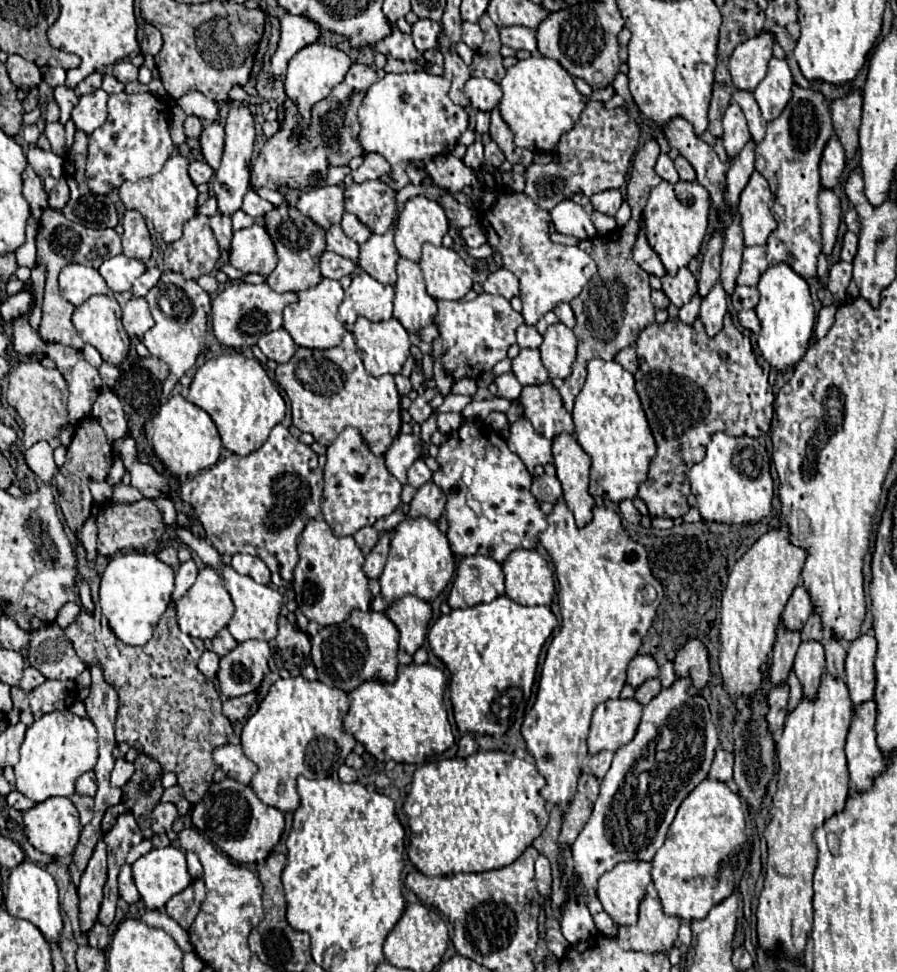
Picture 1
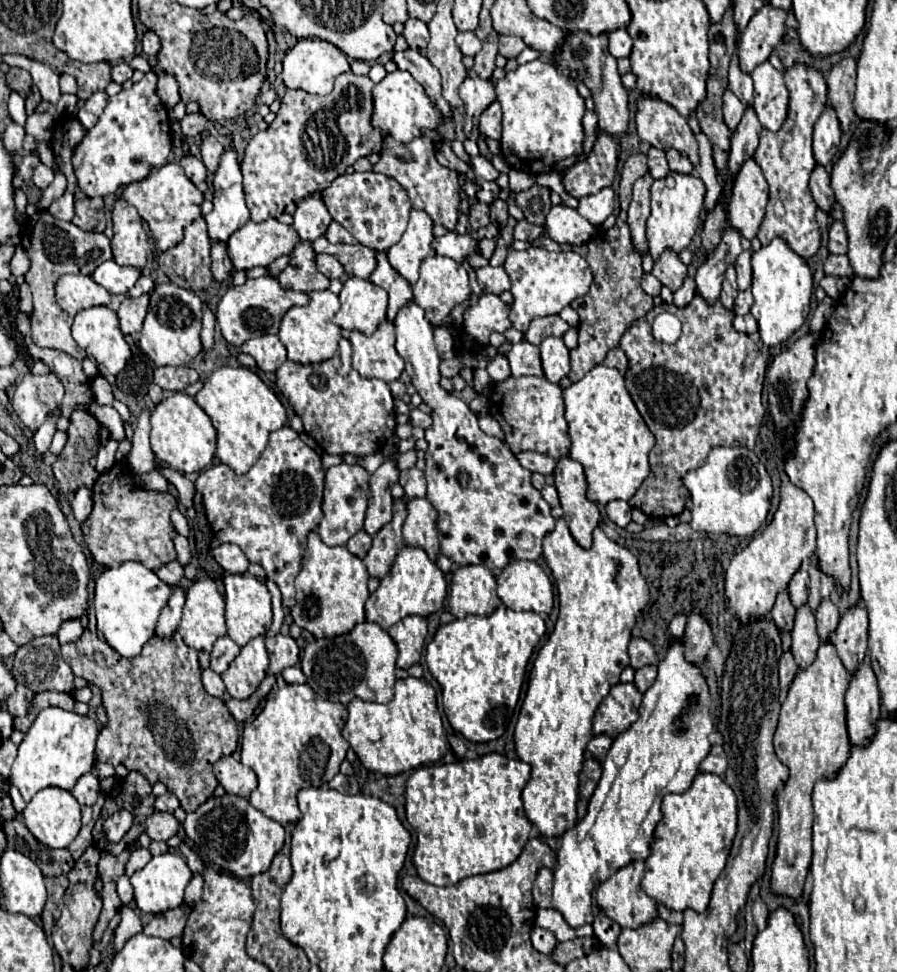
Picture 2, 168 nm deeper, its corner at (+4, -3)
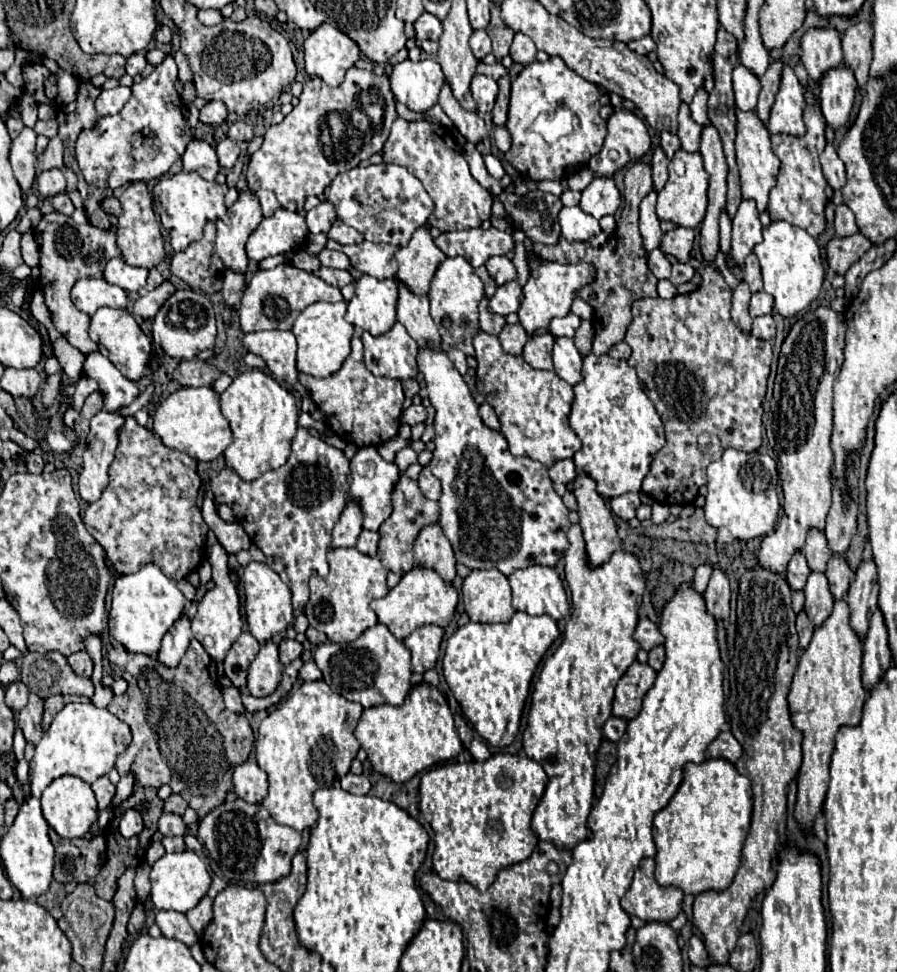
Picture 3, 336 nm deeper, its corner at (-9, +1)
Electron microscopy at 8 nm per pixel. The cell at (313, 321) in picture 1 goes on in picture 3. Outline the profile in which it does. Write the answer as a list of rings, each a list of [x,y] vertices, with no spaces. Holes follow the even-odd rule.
[[[347,301],[339,303],[311,303],[305,307],[293,323],[293,335],[297,337],[297,369],[313,377],[327,377],[335,373],[349,355],[349,341],[353,335],[353,325],[343,319],[347,311]]]

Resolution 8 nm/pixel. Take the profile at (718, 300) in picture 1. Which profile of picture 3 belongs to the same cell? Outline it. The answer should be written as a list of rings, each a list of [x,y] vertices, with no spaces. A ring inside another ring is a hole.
[[[741,201],[737,215],[733,217],[733,235],[731,235],[731,253],[729,259],[743,267],[745,257],[753,251],[753,247],[763,241],[761,237],[763,227],[759,223],[759,211],[755,207],[755,201]]]

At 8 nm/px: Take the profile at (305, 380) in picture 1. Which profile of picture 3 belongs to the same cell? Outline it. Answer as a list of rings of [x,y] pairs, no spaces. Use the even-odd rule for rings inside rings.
[[[353,337],[353,351],[345,359],[343,367],[329,377],[313,377],[307,373],[297,373],[299,383],[311,393],[311,399],[325,415],[325,425],[339,435],[343,441],[357,447],[381,445],[399,433],[403,417],[403,389],[399,379],[375,377],[363,363],[363,343],[359,337]]]

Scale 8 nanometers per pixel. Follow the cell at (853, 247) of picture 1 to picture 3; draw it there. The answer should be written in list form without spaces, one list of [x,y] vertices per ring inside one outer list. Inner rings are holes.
[[[839,205],[835,211],[835,233],[837,237],[851,237],[859,229],[855,225],[855,215],[847,205]]]

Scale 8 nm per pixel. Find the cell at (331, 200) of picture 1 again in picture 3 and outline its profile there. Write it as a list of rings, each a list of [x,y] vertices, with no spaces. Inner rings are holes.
[[[321,201],[307,213],[307,227],[311,233],[329,233],[333,221],[337,219],[335,207],[329,201]]]

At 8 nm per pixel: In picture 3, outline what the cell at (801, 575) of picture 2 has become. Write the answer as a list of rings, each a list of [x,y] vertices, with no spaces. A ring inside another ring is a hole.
[[[811,529],[809,535],[807,535],[807,543],[805,543],[803,553],[805,553],[805,557],[807,557],[807,565],[809,565],[811,571],[825,573],[827,561],[831,559],[831,551],[827,549],[825,533],[821,533],[821,531],[817,531],[817,529]]]

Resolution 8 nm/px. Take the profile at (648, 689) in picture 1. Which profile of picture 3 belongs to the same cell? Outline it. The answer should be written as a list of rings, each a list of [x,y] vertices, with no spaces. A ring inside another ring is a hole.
[[[659,645],[659,647],[655,647],[655,649],[649,651],[649,665],[651,665],[655,671],[659,671],[659,669],[663,667],[663,663],[665,663],[665,647]]]

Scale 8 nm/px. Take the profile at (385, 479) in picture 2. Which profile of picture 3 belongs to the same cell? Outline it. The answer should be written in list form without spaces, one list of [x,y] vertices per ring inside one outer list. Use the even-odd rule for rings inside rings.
[[[361,447],[357,455],[351,459],[351,497],[359,501],[363,511],[363,527],[369,531],[377,531],[381,523],[391,515],[391,493],[395,489],[395,481],[399,481],[401,471],[395,463],[385,461],[375,447]]]

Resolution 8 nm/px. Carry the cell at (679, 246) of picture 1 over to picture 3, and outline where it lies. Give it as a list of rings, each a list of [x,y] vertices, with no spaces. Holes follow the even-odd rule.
[[[683,149],[675,153],[672,161],[668,166],[669,181],[665,183],[665,187],[659,191],[657,197],[657,217],[661,221],[671,221],[679,227],[687,227],[687,229],[695,229],[697,225],[701,225],[703,217],[705,217],[705,209],[707,209],[707,185],[709,185],[709,173],[703,169],[703,161],[699,153],[685,153]],[[676,161],[682,161],[682,166],[677,166]],[[687,165],[687,170],[686,170]]]

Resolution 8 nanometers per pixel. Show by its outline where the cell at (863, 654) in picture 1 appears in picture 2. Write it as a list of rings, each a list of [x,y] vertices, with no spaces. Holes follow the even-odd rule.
[[[858,601],[844,615],[840,615],[840,623],[832,641],[844,667],[854,673],[854,669],[858,669],[862,657],[868,651],[868,615],[862,601]]]

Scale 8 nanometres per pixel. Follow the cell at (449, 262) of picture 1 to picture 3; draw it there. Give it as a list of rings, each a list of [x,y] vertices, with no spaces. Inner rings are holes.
[[[447,257],[439,269],[435,271],[435,277],[431,281],[429,299],[431,299],[431,317],[439,329],[443,345],[457,345],[465,355],[475,357],[473,349],[473,337],[479,331],[477,321],[477,305],[483,299],[483,283],[475,275],[475,269],[465,257]]]

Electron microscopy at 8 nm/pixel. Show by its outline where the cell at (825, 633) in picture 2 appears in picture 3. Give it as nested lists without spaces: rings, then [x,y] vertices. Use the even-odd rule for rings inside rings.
[[[833,555],[831,561],[827,563],[827,571],[825,571],[827,579],[829,579],[829,589],[831,589],[831,595],[835,599],[843,599],[849,591],[849,583],[851,583],[851,577],[853,577],[853,571],[849,569],[845,557],[839,557],[839,555]]]

